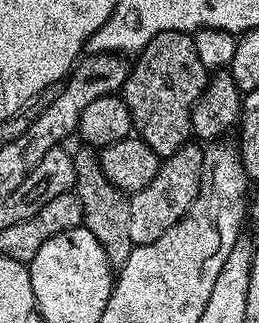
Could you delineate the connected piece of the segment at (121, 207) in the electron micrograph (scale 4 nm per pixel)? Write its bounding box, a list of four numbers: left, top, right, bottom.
[72,147,134,267]

